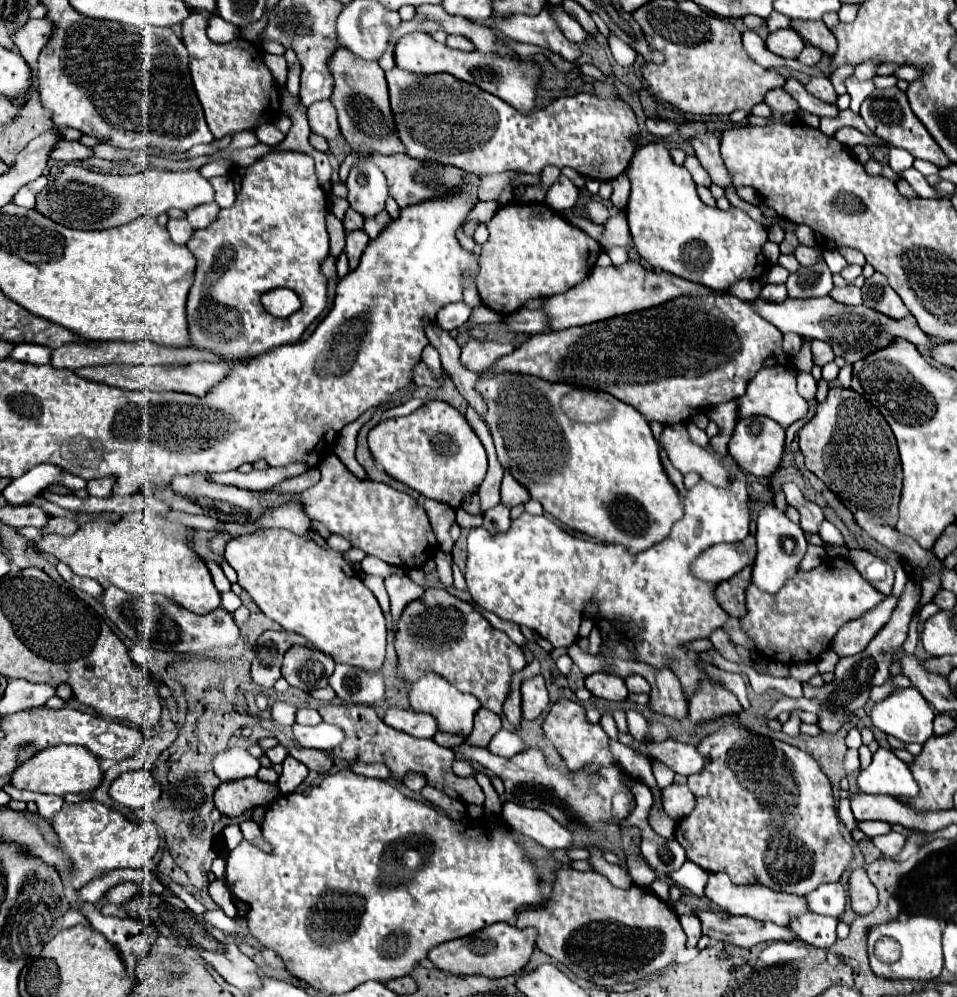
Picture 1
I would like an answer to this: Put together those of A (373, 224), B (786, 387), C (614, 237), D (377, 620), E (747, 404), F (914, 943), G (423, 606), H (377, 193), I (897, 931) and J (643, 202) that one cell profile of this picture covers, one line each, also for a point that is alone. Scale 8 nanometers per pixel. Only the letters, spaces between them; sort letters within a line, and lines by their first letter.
A
B E
C
D
F I
G
H
J

